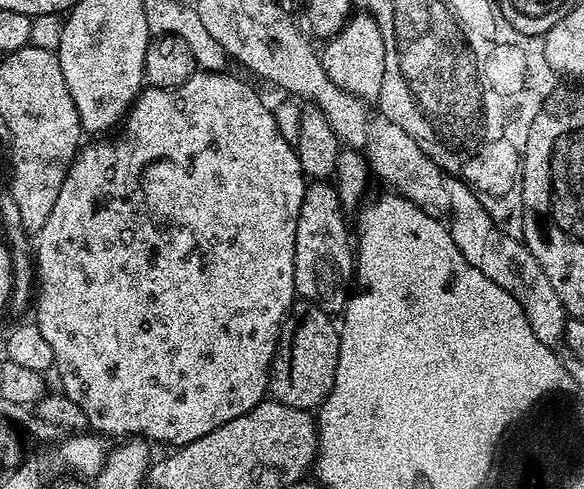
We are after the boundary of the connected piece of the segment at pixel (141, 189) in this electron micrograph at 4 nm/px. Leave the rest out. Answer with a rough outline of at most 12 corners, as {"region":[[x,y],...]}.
{"region":[[232,74],[141,89],[35,235],[97,435],[268,394],[306,177]]}

